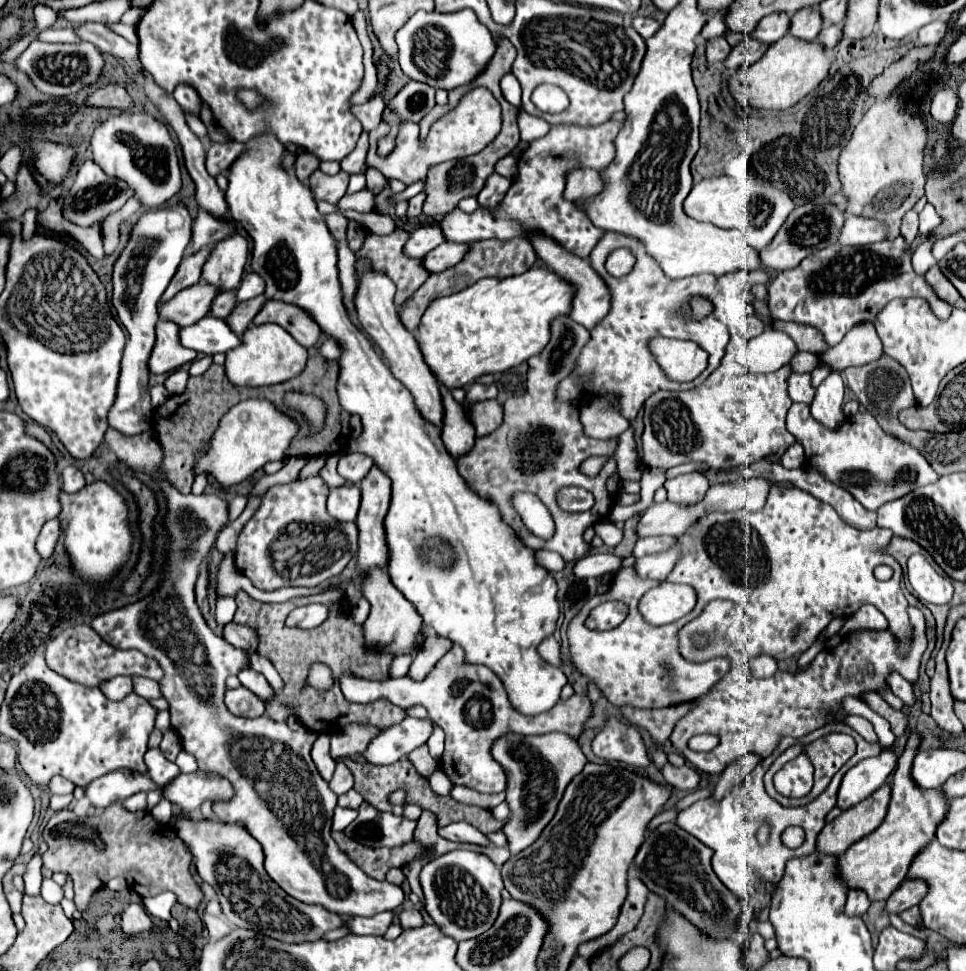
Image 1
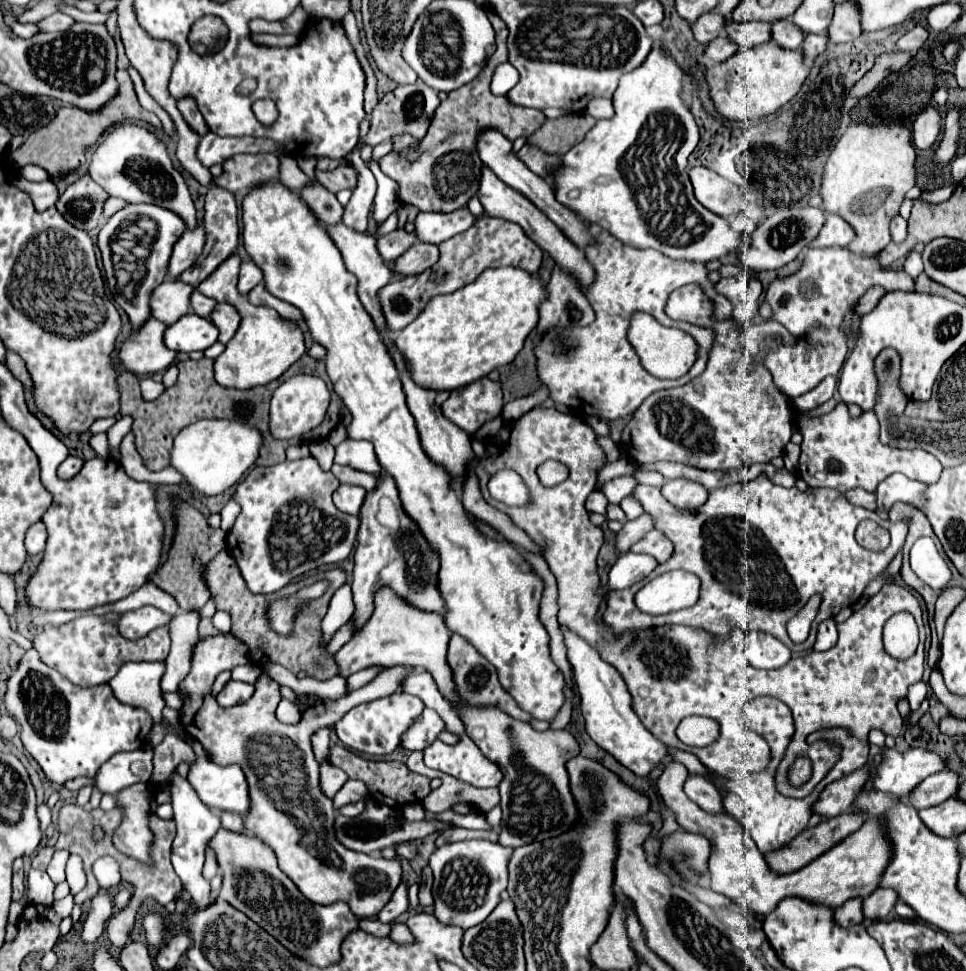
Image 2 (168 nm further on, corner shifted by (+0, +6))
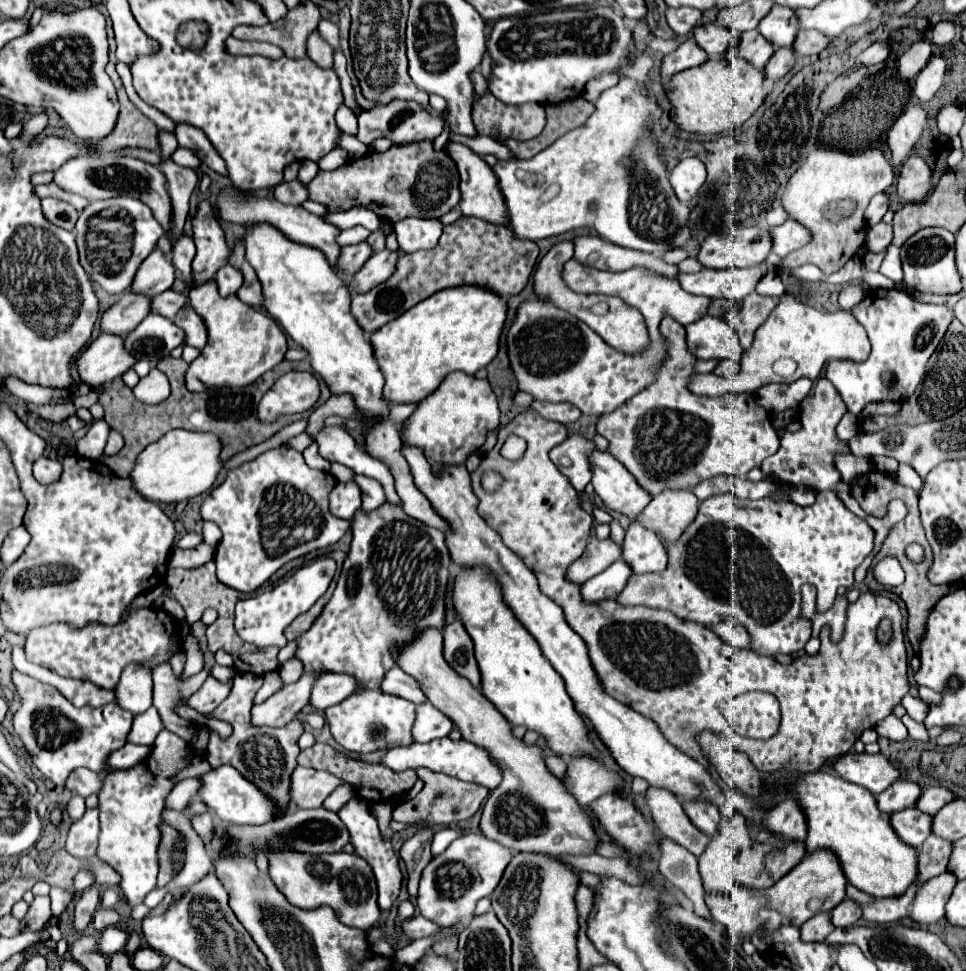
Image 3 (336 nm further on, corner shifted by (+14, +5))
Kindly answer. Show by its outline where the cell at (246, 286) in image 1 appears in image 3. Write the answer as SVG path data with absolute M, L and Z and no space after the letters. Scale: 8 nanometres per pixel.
M226 264L224 268L220 268L220 272L216 272L214 280L218 284L220 296L232 296L238 292L238 288L242 284L242 272L234 270L230 264Z

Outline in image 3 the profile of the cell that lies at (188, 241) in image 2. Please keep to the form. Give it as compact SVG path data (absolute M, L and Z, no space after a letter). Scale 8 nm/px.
M152 252L146 256L146 260L140 264L134 280L132 280L132 292L142 296L158 296L160 292L168 290L174 282L176 268L172 268L172 262L162 252Z

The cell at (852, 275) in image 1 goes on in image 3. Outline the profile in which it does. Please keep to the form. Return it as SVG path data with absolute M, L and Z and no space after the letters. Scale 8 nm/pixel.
M752 292L748 298L744 298L742 306L738 310L732 310L724 316L724 320L730 324L730 328L738 334L740 346L748 350L754 340L754 332L764 320L768 318L768 312L772 312L772 306L776 306L776 298L764 298Z

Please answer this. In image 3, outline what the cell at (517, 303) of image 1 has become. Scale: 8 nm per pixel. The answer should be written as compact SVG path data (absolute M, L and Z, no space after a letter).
M460 286L432 294L424 302L416 304L414 308L398 316L396 320L378 328L370 336L370 344L374 348L374 358L386 380L382 388L384 400L388 404L418 404L440 386L440 380L444 380L448 372L460 370L466 374L476 374L480 368L484 368L488 362L494 360L504 320L506 320L506 302L500 296L492 296L492 292L484 288Z

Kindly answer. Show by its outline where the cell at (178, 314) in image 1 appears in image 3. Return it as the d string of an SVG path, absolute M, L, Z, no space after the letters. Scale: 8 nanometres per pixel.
M126 292L102 314L100 332L126 336L136 324L140 324L140 320L144 320L144 316L148 316L148 300Z

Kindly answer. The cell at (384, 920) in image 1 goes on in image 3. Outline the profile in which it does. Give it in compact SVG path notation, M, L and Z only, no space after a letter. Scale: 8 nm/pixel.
M360 796L350 798L348 804L338 812L338 816L340 816L340 820L344 822L344 826L350 832L350 844L354 846L354 854L358 854L360 858L364 858L370 864L370 868L372 868L372 872L376 876L376 882L378 882L378 904L380 904L380 908L382 910L388 910L392 906L392 902L398 898L400 886L402 886L400 862L398 862L396 852L392 850L390 840L382 838L376 818L372 816L368 804Z

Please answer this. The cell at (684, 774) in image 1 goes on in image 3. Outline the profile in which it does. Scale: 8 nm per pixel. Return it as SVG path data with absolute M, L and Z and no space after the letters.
M682 804L686 816L690 818L690 822L706 836L714 836L718 832L718 826L720 826L720 812L716 812L716 806L712 804Z

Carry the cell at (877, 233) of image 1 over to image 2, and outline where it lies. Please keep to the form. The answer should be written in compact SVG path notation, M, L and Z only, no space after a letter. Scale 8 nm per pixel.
M828 213L826 225L822 227L820 237L812 243L812 247L832 247L832 245L846 247L848 243L854 241L854 237L856 237L856 231L850 227L850 223L846 223L838 215Z

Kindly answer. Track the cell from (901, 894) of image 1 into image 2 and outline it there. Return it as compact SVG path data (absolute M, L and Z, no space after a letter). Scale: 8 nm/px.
M880 887L878 891L874 891L874 895L864 899L864 915L870 919L884 919L894 909L896 901L898 901L896 891Z

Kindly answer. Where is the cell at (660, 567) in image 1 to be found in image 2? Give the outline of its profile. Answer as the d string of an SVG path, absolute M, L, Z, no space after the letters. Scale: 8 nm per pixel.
M624 553L610 569L608 589L626 589L642 581L654 567L656 567L656 559L652 555Z

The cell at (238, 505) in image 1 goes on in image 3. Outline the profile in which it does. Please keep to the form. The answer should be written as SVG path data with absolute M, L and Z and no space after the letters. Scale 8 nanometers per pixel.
M192 532L187 533L185 536L183 536L183 538L181 538L176 545L181 549L191 549L196 547L202 541L203 541L202 534L196 534L195 532Z

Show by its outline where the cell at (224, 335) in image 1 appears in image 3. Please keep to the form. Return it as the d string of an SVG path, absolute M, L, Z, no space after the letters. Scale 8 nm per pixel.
M152 314L124 338L124 348L136 360L148 360L150 364L156 364L180 344L184 344L184 332L180 332L172 320Z

